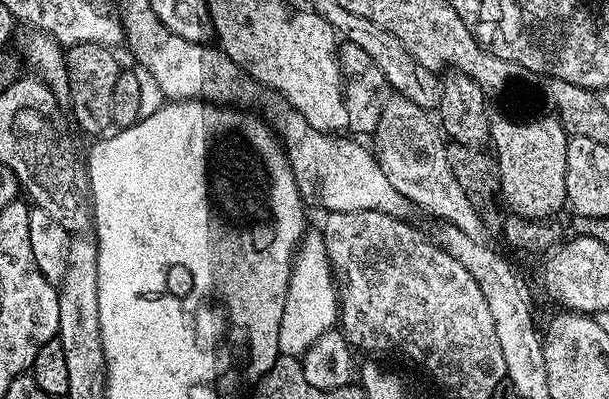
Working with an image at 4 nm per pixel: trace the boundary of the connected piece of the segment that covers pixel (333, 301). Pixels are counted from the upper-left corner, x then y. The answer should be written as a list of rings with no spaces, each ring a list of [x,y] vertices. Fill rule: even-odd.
[[[306,230],[305,238],[293,260],[293,272],[291,273],[291,281],[287,285],[287,301],[283,305],[283,321],[279,321],[279,349],[281,350],[281,355],[291,355],[294,357],[304,356],[305,351],[307,349],[311,349],[311,345],[315,345],[315,341],[319,341],[319,337],[323,337],[323,333],[325,331],[334,330],[335,324],[339,319],[339,287],[336,282],[333,284],[333,279],[335,280],[335,272],[333,266],[331,266],[329,263],[329,254],[327,253],[327,249],[325,248],[324,230]]]

